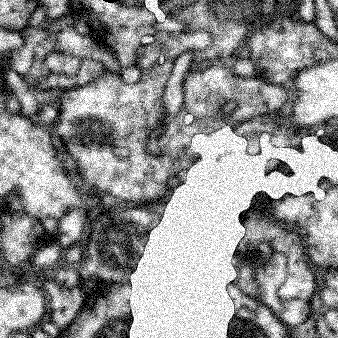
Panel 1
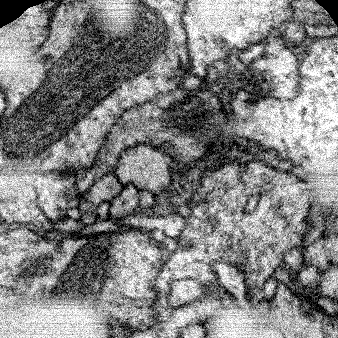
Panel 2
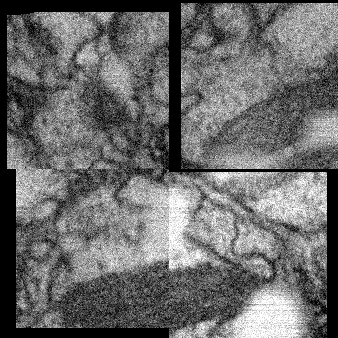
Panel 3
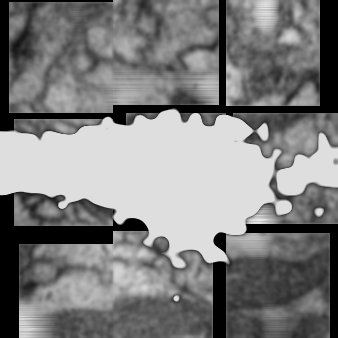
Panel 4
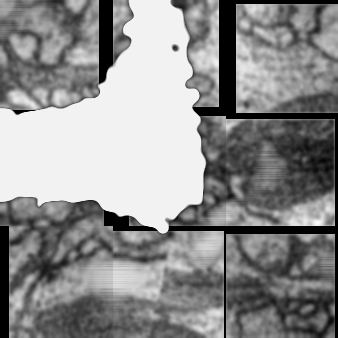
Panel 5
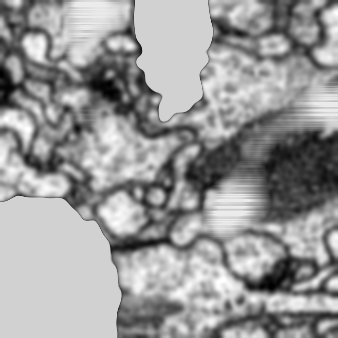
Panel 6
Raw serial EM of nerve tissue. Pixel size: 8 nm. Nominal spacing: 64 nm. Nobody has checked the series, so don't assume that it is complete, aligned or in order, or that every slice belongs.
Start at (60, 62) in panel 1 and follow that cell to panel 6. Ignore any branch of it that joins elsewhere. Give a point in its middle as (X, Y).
(63, 22)

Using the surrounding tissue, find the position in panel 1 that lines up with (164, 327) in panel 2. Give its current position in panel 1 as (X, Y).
(260, 87)

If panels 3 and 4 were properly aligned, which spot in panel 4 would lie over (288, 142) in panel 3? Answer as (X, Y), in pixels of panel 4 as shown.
(247, 305)

